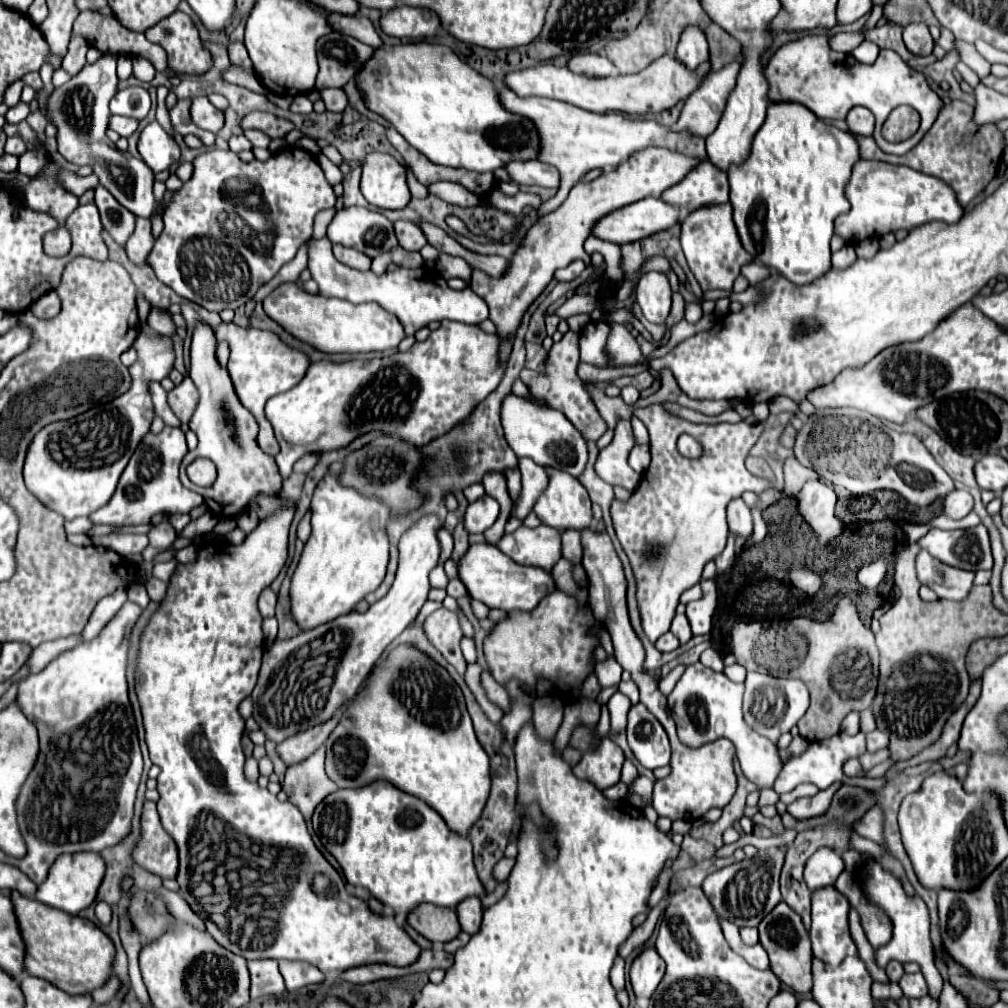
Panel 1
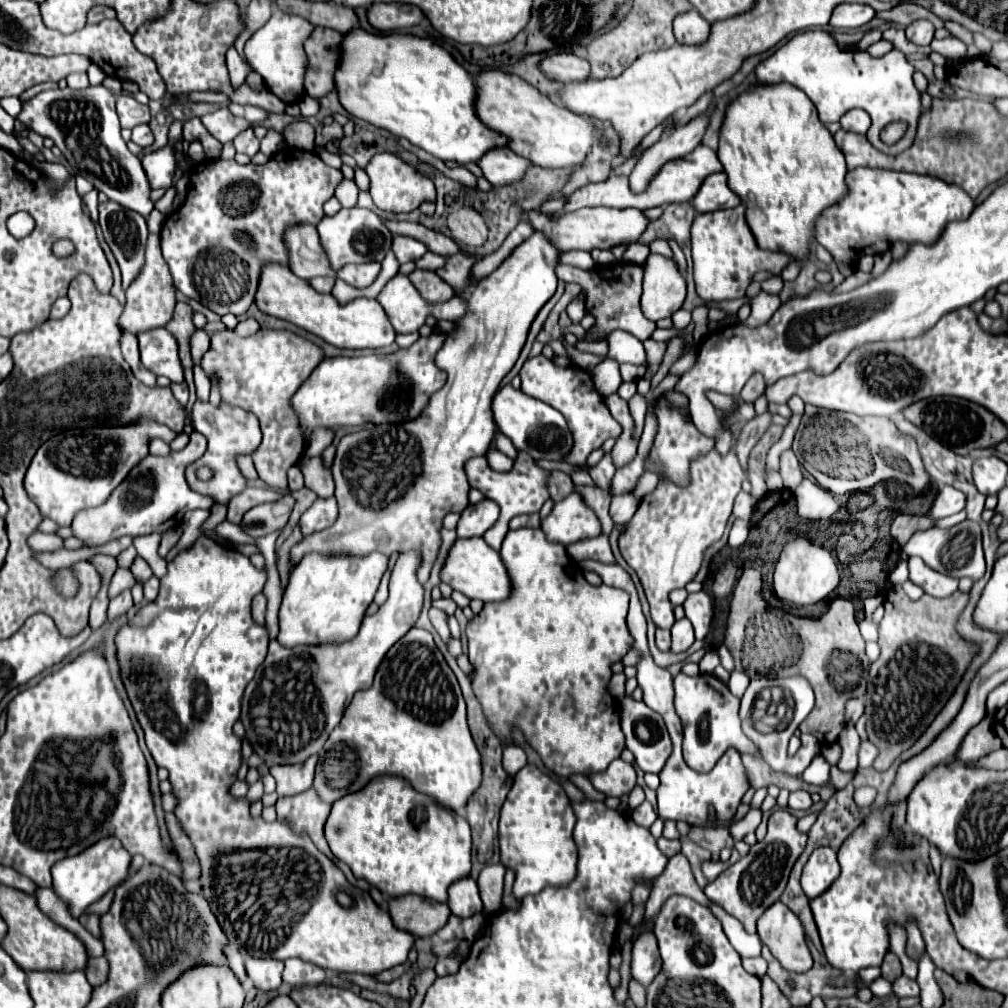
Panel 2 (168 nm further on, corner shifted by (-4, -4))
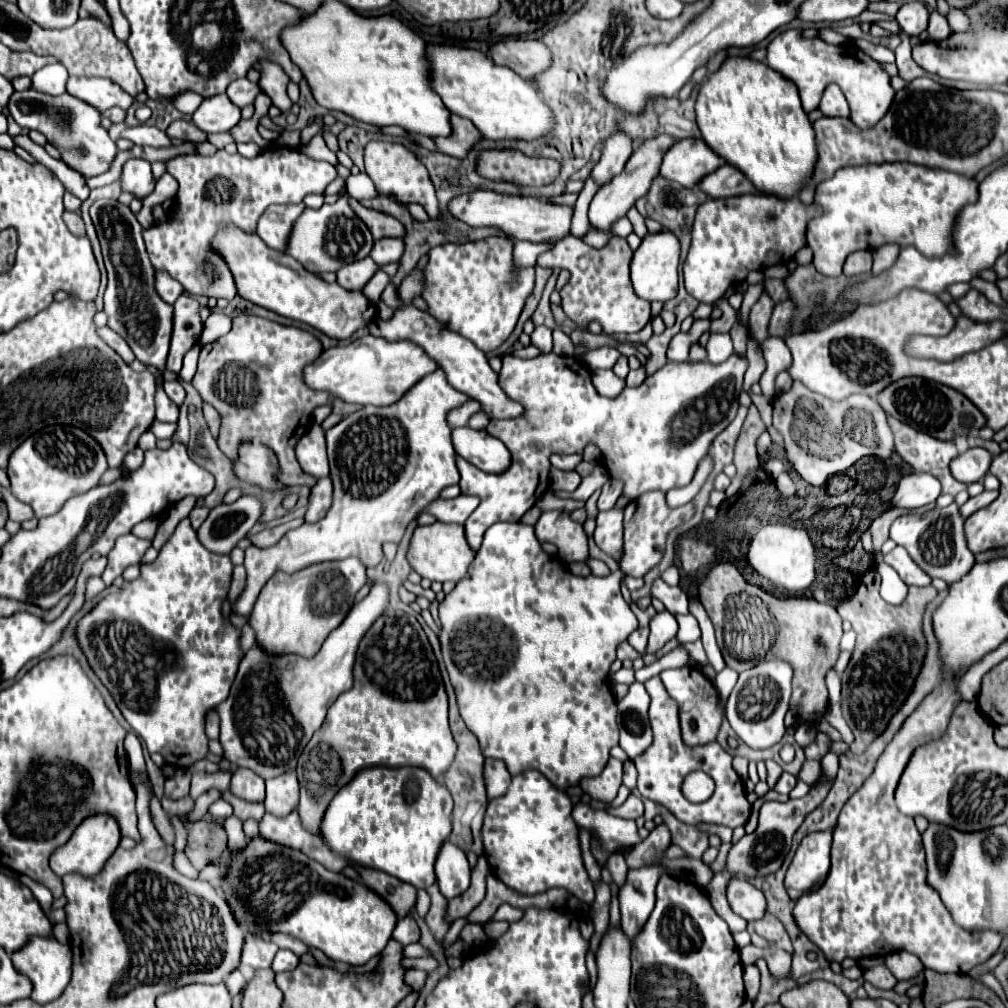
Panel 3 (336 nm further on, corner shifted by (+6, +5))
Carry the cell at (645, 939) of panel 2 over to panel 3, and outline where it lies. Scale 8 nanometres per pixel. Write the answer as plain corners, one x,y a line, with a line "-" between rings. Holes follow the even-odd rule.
640,868
628,870
628,880
620,888
620,912
622,912
622,932
630,938
636,938
640,928
646,924
654,908
654,888
662,876
660,868

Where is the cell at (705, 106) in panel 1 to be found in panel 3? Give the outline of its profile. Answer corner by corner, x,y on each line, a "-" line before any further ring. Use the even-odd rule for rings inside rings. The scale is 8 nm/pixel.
658,134
654,138
648,138
644,140
630,156
630,160
626,162
624,170
614,176
608,184
604,184
598,194
594,196
594,200
590,202
590,212
588,212
588,218
590,218
590,224
596,226
596,228
610,228
610,224
624,216
634,204
638,198
646,196
646,192
650,190
652,186
652,180
658,176
658,168
660,168
660,162
666,154
666,150
676,142
674,136
668,136
668,134

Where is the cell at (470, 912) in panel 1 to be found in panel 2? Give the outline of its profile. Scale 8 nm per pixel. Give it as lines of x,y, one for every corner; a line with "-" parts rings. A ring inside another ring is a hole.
462,877
450,885
448,891
448,907
458,917
472,917
482,911
482,901
478,893
478,885
472,877

